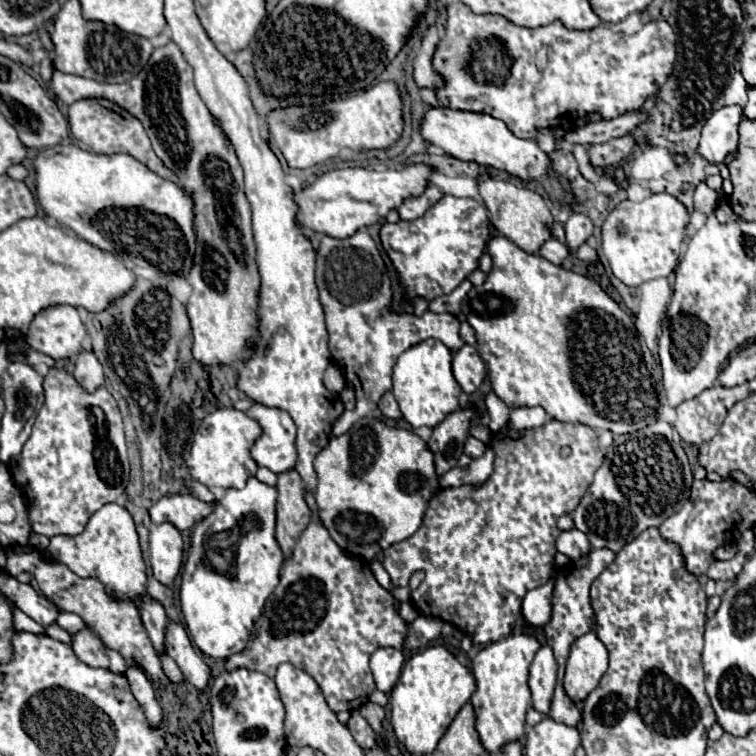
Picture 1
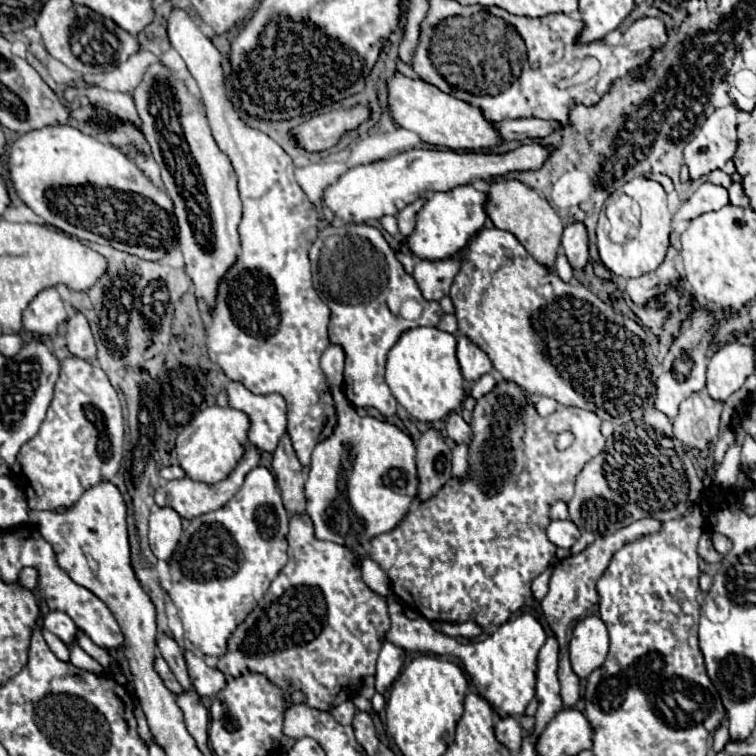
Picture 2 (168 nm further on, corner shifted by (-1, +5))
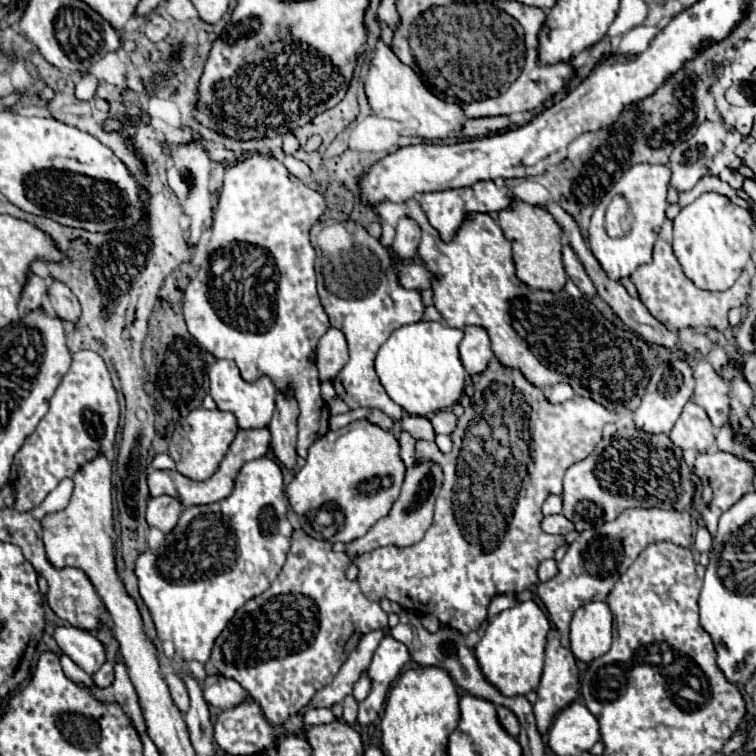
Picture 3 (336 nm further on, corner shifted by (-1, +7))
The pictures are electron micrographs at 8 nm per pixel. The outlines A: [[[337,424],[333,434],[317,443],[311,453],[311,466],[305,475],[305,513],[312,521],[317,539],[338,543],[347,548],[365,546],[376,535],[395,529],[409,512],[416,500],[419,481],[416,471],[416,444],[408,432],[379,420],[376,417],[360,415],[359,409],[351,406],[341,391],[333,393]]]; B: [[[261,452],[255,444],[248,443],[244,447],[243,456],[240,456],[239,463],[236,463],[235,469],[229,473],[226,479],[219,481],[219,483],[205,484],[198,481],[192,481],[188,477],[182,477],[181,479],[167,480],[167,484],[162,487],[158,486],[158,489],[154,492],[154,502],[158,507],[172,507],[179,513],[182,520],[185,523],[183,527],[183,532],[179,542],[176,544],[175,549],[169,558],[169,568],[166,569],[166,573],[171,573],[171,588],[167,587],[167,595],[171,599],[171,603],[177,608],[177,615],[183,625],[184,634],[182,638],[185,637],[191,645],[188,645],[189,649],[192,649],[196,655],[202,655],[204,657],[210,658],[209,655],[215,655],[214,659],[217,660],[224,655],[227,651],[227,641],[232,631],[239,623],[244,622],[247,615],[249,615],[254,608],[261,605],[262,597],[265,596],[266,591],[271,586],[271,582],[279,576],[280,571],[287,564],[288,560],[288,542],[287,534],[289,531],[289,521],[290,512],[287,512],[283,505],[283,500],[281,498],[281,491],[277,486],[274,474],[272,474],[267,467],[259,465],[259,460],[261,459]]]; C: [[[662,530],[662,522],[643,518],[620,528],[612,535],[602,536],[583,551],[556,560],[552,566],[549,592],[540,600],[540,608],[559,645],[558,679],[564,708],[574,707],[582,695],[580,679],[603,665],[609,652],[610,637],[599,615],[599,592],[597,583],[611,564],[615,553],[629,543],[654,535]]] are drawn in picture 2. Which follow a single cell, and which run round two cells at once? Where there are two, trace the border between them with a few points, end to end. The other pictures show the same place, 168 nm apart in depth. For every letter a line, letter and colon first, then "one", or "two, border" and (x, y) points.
A: one
B: two, border (258, 465), (244, 477), (241, 486), (219, 508), (198, 514), (186, 522)
C: two, border (598, 615), (590, 614), (581, 618), (571, 631), (568, 642), (569, 664), (580, 678)

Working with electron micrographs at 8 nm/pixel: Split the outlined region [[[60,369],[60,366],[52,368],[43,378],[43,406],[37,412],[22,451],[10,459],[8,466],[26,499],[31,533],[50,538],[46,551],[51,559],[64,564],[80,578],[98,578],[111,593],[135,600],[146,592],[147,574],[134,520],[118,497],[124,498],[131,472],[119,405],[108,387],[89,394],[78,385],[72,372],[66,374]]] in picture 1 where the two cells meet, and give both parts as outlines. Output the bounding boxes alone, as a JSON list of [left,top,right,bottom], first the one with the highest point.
[[8,366,131,538],[46,502,146,600]]

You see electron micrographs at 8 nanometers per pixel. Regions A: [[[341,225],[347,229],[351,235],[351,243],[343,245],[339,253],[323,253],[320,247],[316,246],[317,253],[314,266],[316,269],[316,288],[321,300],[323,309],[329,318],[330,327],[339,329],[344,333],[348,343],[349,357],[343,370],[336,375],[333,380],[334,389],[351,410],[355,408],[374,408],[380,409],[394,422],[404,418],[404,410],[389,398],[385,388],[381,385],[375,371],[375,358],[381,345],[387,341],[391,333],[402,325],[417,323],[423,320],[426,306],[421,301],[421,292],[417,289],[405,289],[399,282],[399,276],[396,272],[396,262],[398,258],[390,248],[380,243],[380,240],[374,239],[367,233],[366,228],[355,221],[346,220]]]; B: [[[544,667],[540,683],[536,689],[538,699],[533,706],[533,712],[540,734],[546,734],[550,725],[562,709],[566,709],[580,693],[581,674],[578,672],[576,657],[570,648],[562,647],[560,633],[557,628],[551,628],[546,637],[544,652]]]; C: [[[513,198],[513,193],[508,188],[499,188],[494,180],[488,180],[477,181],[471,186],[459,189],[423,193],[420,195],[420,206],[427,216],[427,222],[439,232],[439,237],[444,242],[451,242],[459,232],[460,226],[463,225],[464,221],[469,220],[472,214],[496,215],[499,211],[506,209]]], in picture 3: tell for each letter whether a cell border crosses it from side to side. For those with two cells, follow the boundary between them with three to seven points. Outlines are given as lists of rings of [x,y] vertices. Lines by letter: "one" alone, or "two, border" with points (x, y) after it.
A: one
B: one
C: one

